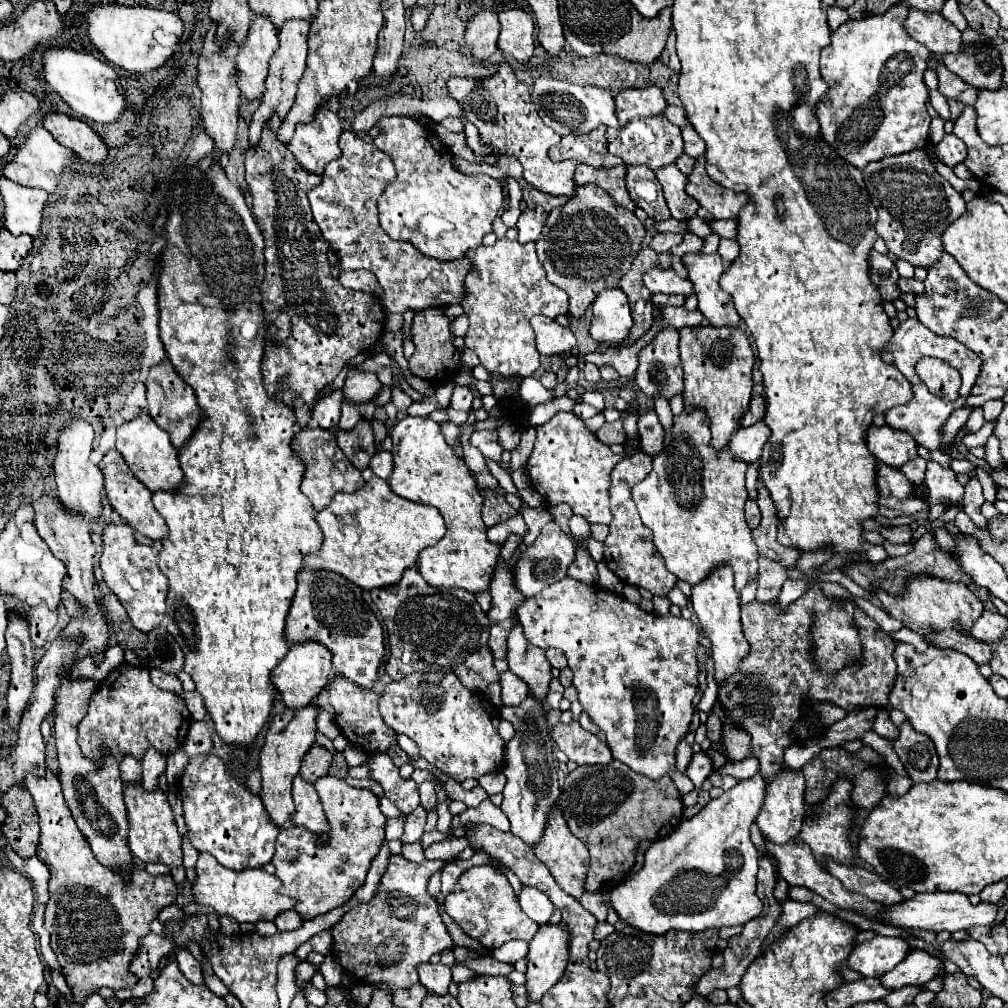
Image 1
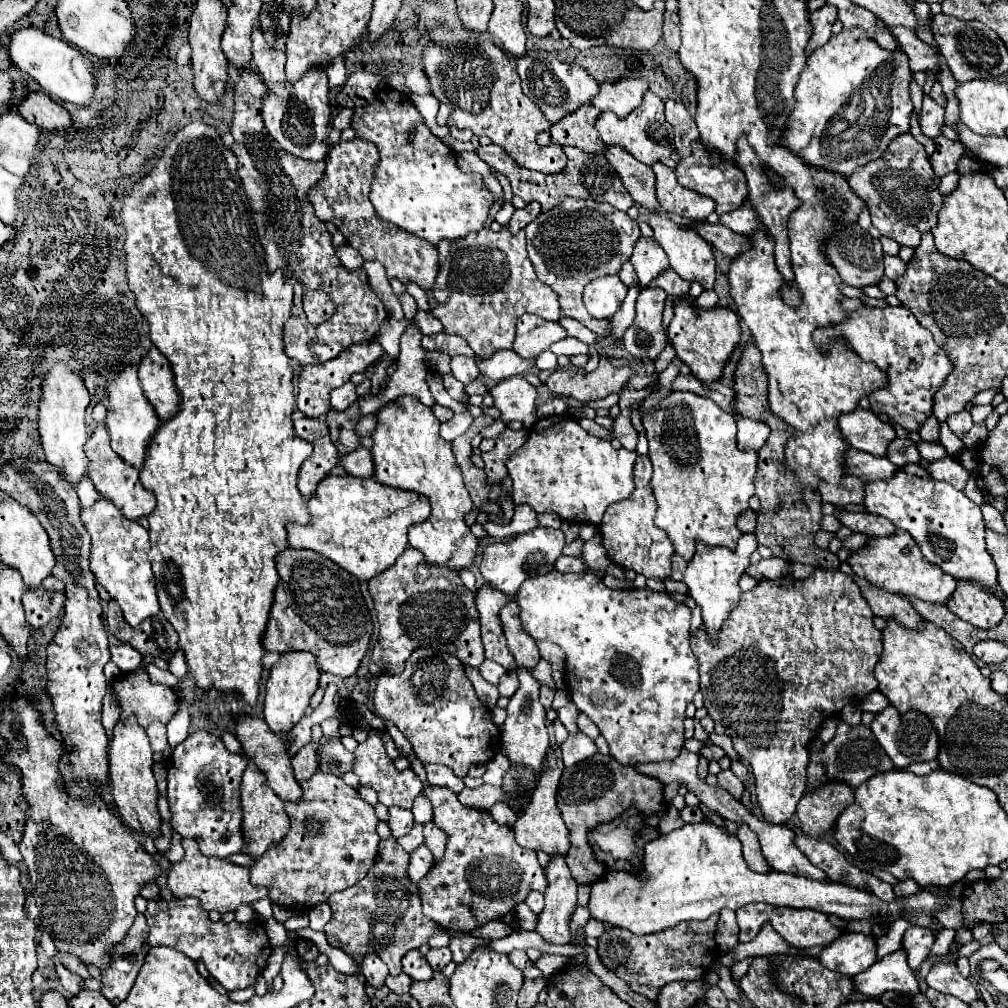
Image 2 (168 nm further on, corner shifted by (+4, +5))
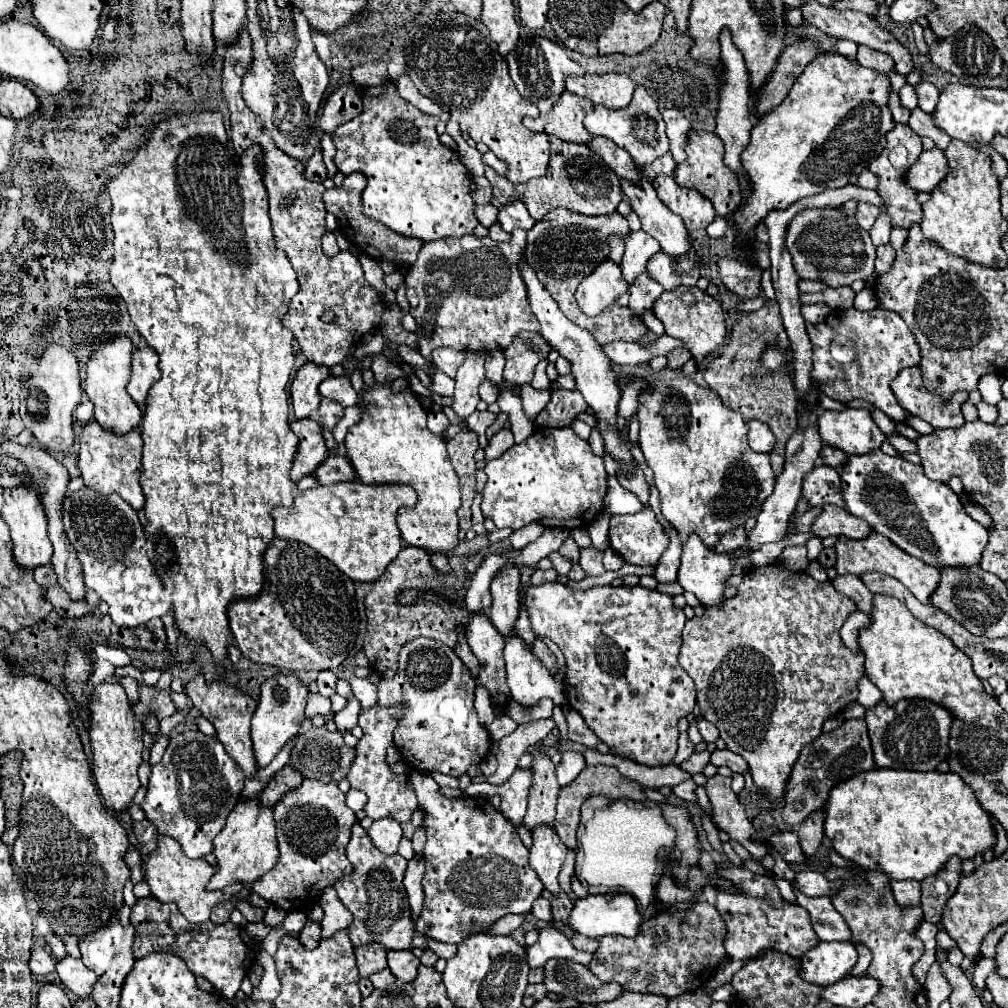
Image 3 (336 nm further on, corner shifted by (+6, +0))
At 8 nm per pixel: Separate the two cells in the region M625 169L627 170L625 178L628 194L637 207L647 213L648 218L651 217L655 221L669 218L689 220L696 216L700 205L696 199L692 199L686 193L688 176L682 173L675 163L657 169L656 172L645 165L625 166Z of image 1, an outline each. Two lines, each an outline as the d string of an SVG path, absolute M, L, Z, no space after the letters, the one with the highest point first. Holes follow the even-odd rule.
M675 163L657 169L655 174L663 188L671 218L689 220L689 218L695 217L700 205L685 191L688 176L682 173Z
M645 165L625 166L626 188L637 207L642 208L655 221L671 218L663 188L656 174Z

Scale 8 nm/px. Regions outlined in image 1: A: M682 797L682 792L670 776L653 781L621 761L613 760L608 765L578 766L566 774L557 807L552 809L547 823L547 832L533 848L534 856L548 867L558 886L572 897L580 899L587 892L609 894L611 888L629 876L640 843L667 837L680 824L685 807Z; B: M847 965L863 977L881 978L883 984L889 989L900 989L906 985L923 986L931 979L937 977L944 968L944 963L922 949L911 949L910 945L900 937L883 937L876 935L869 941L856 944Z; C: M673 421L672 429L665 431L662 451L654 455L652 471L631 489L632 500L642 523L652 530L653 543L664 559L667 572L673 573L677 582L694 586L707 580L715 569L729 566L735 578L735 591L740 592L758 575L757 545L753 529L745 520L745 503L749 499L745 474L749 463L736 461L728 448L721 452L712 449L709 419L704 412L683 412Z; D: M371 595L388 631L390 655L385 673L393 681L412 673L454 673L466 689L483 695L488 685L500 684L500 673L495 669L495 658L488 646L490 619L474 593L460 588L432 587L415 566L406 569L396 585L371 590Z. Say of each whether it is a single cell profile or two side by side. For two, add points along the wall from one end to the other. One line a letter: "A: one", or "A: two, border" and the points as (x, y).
A: two, border (557, 807), (560, 809), (568, 828), (588, 851), (589, 868), (584, 881), (586, 892)
B: two, border (911, 949), (898, 964), (881, 978)
C: one
D: one

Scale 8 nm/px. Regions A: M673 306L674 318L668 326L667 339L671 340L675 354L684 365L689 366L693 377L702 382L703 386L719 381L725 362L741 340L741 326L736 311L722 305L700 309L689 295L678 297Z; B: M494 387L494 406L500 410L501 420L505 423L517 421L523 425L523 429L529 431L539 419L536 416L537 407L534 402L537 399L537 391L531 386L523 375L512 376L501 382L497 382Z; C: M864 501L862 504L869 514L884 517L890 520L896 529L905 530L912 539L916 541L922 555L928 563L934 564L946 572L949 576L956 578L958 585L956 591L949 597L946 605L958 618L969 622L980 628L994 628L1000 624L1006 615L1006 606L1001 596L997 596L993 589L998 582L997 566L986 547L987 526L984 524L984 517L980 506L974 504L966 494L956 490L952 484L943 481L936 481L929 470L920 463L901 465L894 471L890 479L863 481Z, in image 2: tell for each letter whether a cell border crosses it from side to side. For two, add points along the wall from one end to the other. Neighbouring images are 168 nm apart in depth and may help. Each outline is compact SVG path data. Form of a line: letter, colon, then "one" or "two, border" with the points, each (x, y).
A: one
B: one
C: two, border (957, 580), (968, 579), (976, 581), (992, 591)

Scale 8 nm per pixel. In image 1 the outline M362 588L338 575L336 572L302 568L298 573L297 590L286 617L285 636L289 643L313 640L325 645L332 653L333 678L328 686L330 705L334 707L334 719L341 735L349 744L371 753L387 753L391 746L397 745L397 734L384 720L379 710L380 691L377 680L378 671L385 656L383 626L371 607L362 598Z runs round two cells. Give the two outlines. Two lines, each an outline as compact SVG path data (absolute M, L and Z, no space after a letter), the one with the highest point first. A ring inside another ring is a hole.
M302 568L298 573L297 590L286 617L285 636L289 643L313 640L325 645L332 653L334 672L365 689L376 689L378 671L385 656L383 626L371 607L362 598L362 588L336 572Z
M334 672L328 686L330 705L334 707L334 719L341 735L348 739L349 744L371 753L387 753L391 746L397 745L397 734L393 732L384 720L379 710L380 691L365 689L342 677L340 672Z

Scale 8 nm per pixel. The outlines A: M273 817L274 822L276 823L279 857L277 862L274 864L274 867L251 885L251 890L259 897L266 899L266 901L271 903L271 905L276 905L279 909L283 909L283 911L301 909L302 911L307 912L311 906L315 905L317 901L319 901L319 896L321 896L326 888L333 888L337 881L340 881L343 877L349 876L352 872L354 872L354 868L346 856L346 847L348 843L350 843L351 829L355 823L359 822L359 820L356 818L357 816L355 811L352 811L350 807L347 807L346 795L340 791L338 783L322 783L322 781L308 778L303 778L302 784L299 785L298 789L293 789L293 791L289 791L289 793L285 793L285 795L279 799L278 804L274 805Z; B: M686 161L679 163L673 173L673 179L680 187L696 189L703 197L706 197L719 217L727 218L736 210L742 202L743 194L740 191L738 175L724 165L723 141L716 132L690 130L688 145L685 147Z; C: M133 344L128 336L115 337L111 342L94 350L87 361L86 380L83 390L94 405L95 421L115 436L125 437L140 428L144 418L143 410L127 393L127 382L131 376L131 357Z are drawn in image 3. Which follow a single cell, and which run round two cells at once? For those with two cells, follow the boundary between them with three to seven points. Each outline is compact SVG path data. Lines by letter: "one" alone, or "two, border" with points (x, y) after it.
A: one
B: one
C: one

